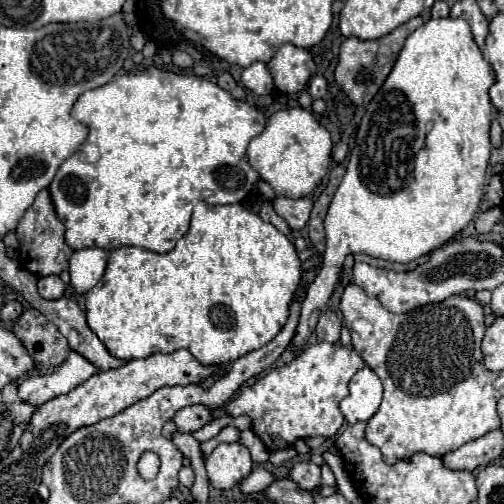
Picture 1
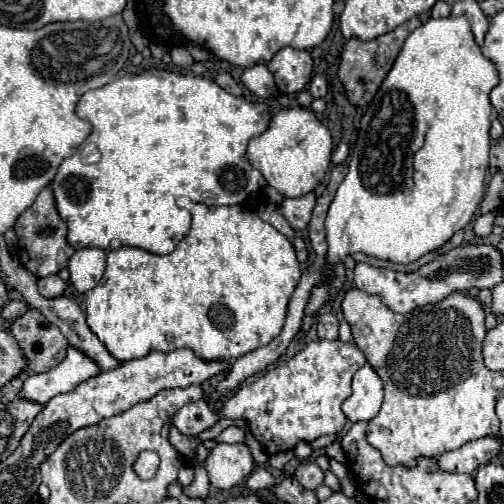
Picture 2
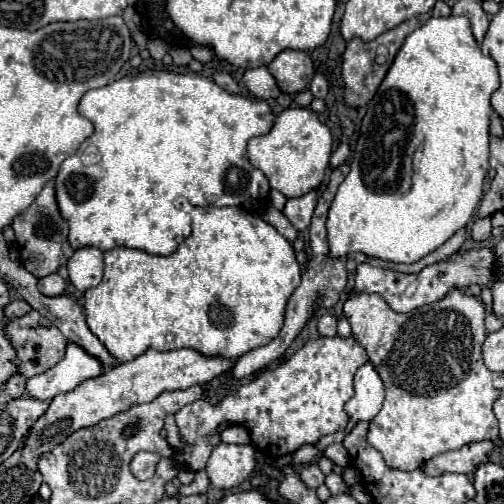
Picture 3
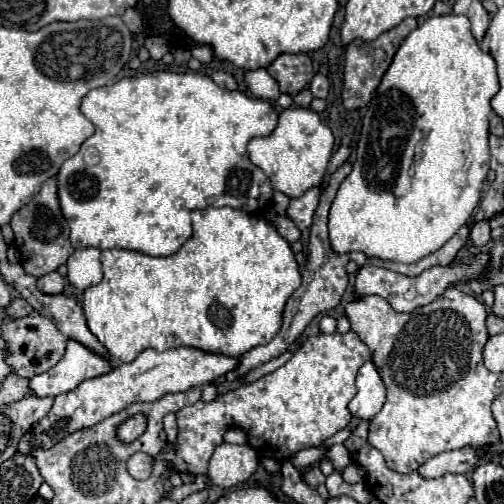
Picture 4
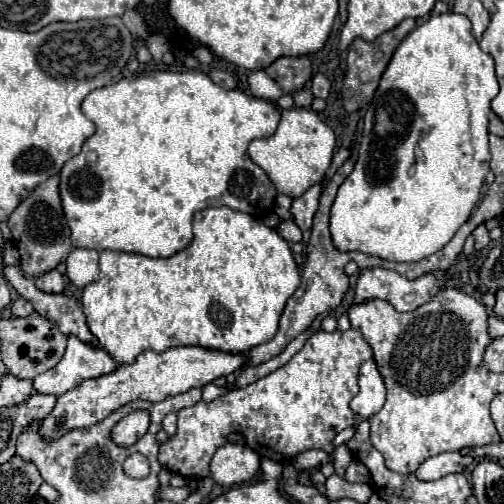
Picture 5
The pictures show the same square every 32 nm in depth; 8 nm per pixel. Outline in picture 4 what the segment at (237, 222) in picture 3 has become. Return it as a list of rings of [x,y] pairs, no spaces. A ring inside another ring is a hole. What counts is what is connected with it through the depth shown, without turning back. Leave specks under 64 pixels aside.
[[[204,208],[204,210],[196,210],[192,212],[192,228],[194,228],[194,236],[172,256],[166,258],[154,258],[154,256],[146,256],[140,252],[130,252],[130,250],[104,250],[100,256],[102,262],[102,280],[94,286],[88,286],[84,290],[84,314],[88,320],[88,328],[90,332],[100,340],[100,344],[108,350],[110,358],[114,358],[116,362],[132,362],[142,350],[146,348],[154,348],[158,352],[162,350],[170,350],[170,348],[180,348],[180,346],[192,346],[192,348],[200,348],[206,352],[218,352],[218,354],[226,354],[226,356],[236,356],[236,354],[244,354],[248,350],[252,350],[254,346],[260,344],[268,344],[276,332],[280,330],[282,324],[282,312],[284,312],[284,304],[286,300],[292,296],[292,292],[300,286],[300,272],[298,272],[298,264],[294,260],[294,254],[288,246],[288,242],[276,232],[274,226],[266,224],[262,218],[254,218],[242,210],[234,210],[234,208]]]

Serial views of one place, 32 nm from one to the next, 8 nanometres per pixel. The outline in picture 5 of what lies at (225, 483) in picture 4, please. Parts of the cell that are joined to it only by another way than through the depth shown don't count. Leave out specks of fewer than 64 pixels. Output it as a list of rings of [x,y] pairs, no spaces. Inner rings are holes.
[[[224,444],[216,450],[210,462],[212,478],[224,488],[252,480],[258,470],[260,456],[256,456],[256,452],[244,444]]]

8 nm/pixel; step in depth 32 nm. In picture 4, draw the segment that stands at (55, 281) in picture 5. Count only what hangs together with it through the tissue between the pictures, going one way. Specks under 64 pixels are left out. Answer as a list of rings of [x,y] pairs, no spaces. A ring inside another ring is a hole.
[[[50,272],[42,278],[38,278],[38,288],[44,294],[60,294],[64,290],[64,278],[58,272]]]

